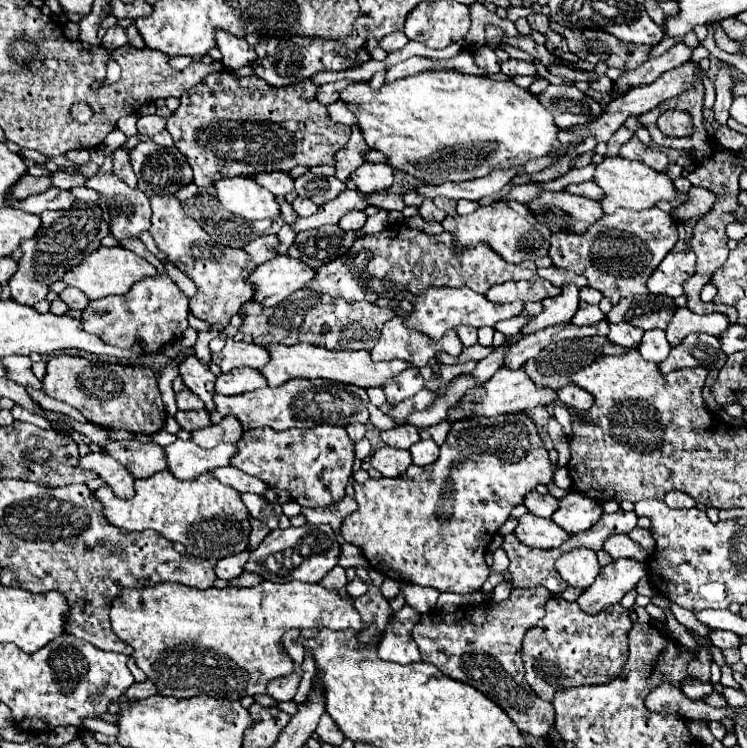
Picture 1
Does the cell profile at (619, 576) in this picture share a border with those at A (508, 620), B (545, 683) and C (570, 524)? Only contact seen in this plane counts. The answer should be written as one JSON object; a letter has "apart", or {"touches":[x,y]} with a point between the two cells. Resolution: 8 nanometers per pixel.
{"A":"apart","B":{"touches":[596,612]},"C":"apart"}

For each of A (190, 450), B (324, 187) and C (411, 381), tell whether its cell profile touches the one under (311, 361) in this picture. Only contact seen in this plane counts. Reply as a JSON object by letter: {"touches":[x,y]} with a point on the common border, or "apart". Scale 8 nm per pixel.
{"A":"apart","B":"apart","C":{"touches":[394,376]}}

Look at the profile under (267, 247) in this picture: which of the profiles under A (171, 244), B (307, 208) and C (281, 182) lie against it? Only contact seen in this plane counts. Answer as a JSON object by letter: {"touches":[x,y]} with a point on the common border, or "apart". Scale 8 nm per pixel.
{"A":{"touches":[249,256]},"B":"apart","C":"apart"}

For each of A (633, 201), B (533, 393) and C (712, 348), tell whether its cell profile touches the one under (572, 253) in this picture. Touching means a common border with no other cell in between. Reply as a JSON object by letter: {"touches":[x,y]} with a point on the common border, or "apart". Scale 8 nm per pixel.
{"A":{"touches":[629,209]},"B":"apart","C":"apart"}

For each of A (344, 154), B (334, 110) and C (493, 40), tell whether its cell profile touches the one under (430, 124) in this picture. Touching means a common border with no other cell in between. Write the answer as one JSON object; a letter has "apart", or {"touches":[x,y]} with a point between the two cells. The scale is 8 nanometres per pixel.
{"A":{"touches":[362,135]},"B":{"touches":[349,108]},"C":"apart"}

